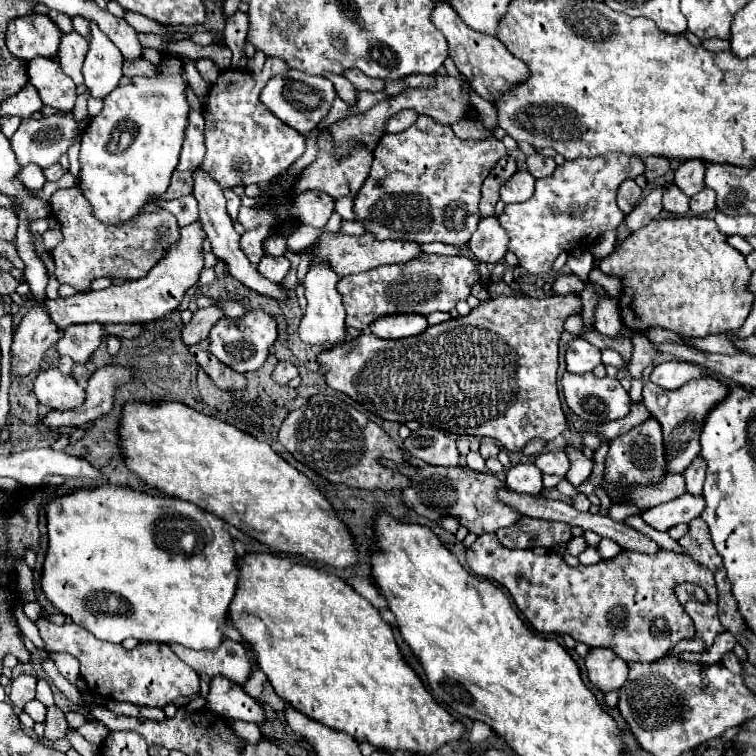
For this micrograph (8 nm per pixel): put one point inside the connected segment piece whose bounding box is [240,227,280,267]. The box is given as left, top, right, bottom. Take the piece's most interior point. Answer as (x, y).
(251, 241)

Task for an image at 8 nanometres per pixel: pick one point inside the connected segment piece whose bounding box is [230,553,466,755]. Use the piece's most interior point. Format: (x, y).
(327, 652)

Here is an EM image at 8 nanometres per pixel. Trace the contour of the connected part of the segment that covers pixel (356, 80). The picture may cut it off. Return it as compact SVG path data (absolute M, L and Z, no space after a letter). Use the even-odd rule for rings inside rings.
M348 69L348 73L342 73L356 89L364 89L364 91L382 91L384 89L384 81L376 81L370 77L364 77L364 73L360 73L358 69Z

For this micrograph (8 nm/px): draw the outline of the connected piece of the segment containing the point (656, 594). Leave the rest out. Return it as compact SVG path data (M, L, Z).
M480 535L466 549L466 561L476 575L496 579L498 583L502 583L534 629L542 633L570 633L576 641L582 641L588 647L610 647L626 663L654 661L668 653L678 641L694 637L692 619L688 617L688 613L684 613L684 605L678 601L674 591L678 583L688 581L700 585L702 589L706 589L706 593L710 593L712 601L718 597L714 575L710 573L710 569L692 561L688 555L670 549L660 549L660 553L654 555L620 551L616 557L602 559L596 565L580 563L576 567L568 567L558 553L536 555L532 549L508 549L502 547L494 535Z

